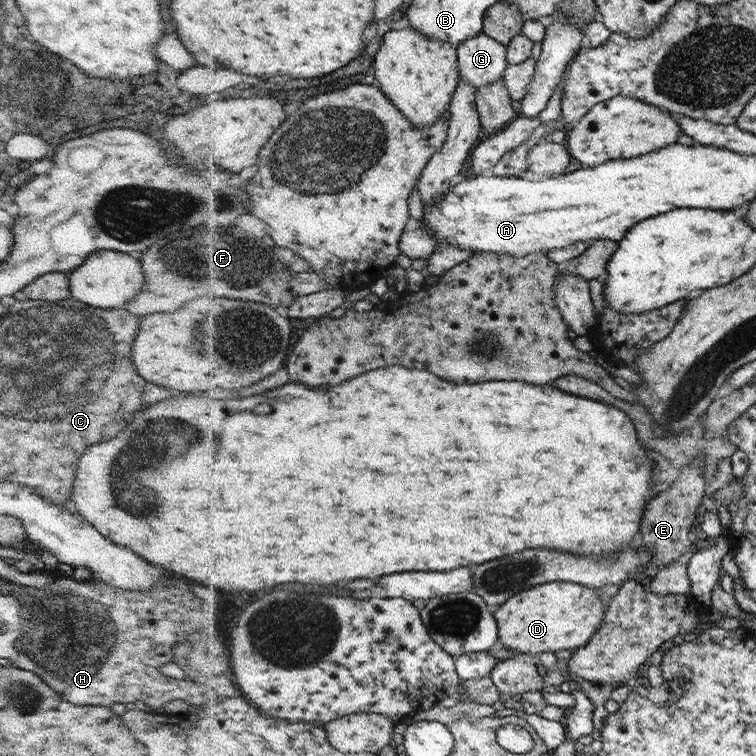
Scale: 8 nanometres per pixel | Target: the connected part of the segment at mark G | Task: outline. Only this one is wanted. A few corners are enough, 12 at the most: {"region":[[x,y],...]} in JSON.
{"region":[[483,33],[458,44],[460,80],[476,91],[503,78],[506,47]]}

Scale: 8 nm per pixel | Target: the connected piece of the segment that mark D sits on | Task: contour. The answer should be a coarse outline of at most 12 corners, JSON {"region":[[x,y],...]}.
{"region":[[547,582],[494,613],[499,646],[575,650],[604,618],[596,592]]}

